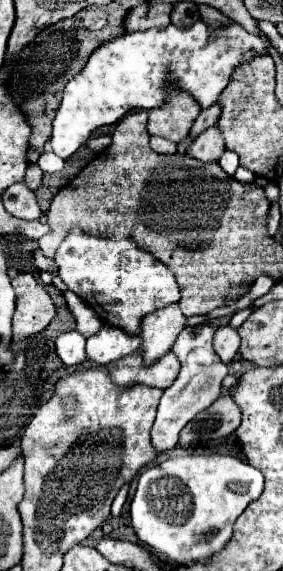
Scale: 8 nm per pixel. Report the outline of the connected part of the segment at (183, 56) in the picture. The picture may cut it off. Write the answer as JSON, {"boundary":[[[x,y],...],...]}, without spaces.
{"boundary":[[[199,20],[191,28],[177,28],[171,24],[165,30],[153,28],[123,34],[117,40],[97,48],[83,70],[65,86],[61,106],[53,120],[53,152],[67,160],[87,142],[95,128],[117,122],[129,110],[151,110],[161,106],[167,76],[179,88],[187,90],[201,104],[201,108],[209,108],[227,86],[233,68],[255,54],[267,54],[265,40],[261,34],[245,32],[239,24],[209,30]]]}

